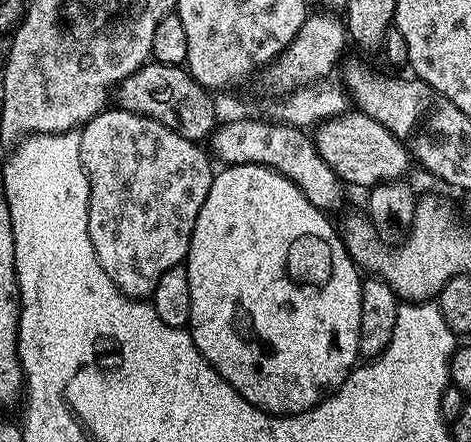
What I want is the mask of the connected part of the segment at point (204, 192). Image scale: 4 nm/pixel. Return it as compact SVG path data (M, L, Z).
M111 110L100 111L79 131L79 152L89 181L89 241L93 241L101 269L109 273L116 289L126 298L143 301L157 289L157 280L165 269L178 267L186 260L197 213L209 197L212 160L196 140L181 137L155 119Z

